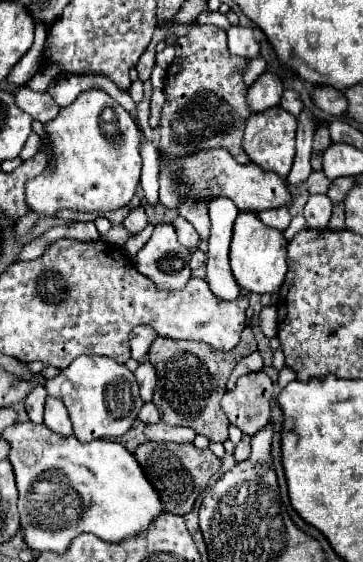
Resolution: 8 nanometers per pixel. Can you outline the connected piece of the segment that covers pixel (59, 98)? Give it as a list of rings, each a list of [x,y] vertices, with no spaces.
[[[61,74],[51,82],[49,94],[55,98],[55,102],[61,108],[65,108],[77,98],[77,94],[81,94],[83,90],[89,90],[89,86],[99,86],[101,90],[111,94],[111,98],[115,98],[119,104],[123,104],[125,110],[131,112],[131,116],[135,118],[135,104],[131,100],[131,96],[119,92],[119,88],[105,76],[69,76],[69,74]]]

